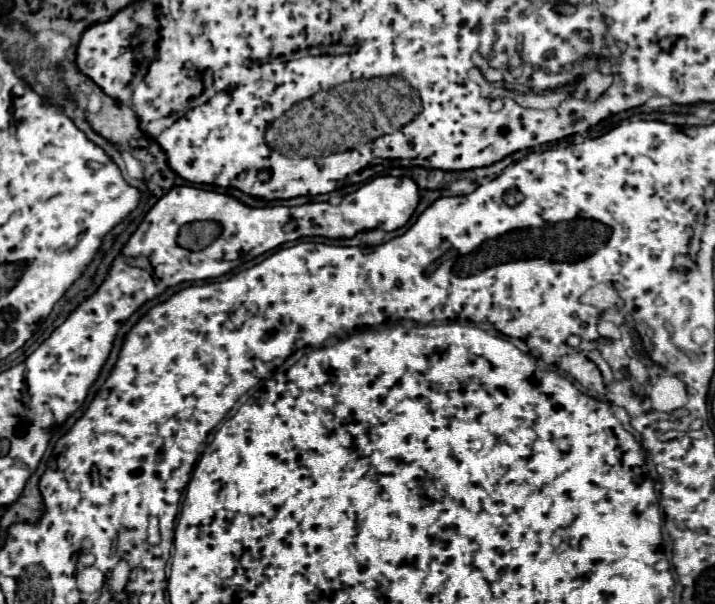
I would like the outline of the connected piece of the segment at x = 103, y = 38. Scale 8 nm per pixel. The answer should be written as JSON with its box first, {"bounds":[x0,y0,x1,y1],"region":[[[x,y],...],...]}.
{"bounds":[76,15,140,103],"region":[[[116,15],[106,23],[92,25],[84,31],[80,39],[80,55],[76,59],[80,71],[94,79],[96,85],[104,89],[106,95],[118,99],[120,103],[128,103],[128,87],[132,83],[132,75],[136,73],[136,65],[140,61],[140,55],[132,49],[132,17]]]}

